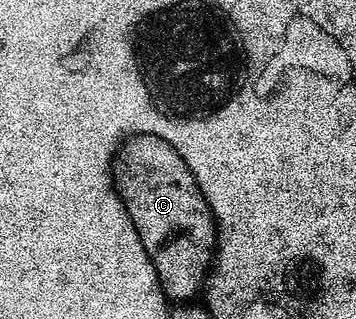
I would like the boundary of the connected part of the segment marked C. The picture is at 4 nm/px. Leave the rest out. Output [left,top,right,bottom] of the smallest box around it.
[112,133,216,303]

